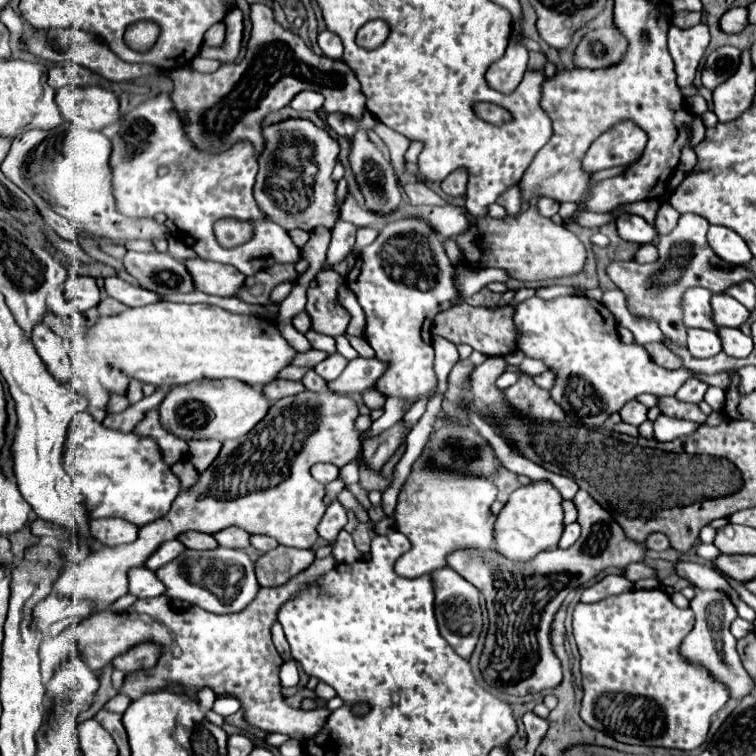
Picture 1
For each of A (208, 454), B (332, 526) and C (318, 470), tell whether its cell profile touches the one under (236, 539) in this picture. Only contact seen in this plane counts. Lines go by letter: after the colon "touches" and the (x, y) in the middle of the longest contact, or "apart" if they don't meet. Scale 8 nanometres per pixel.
A: apart
B: apart
C: apart

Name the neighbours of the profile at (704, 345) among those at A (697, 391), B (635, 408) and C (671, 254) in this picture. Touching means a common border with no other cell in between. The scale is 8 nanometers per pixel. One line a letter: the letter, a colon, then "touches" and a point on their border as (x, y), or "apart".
A: apart
B: apart
C: touches (687, 337)

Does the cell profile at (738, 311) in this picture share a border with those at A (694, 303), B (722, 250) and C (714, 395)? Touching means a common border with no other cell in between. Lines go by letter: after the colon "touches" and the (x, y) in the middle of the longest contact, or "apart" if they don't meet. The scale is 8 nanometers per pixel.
A: touches (712, 312)
B: apart
C: apart

